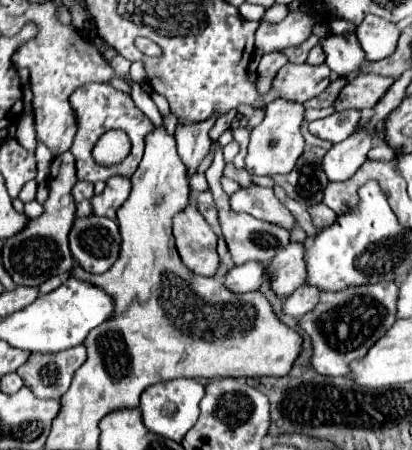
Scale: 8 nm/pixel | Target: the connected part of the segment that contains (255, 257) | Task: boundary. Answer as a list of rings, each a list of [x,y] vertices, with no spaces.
[[[212,141],[210,153],[214,155],[214,161],[212,161],[212,165],[208,167],[208,171],[206,171],[206,179],[208,179],[210,191],[214,193],[214,201],[216,201],[216,205],[218,205],[220,227],[222,227],[222,233],[224,233],[228,251],[230,251],[230,255],[232,255],[232,261],[234,261],[236,265],[242,265],[242,263],[248,263],[248,261],[268,263],[280,249],[284,249],[284,247],[290,243],[290,233],[288,233],[288,231],[282,231],[282,227],[274,227],[274,225],[262,223],[260,219],[254,219],[254,217],[250,217],[248,213],[236,213],[236,211],[232,211],[232,207],[230,207],[230,197],[228,197],[228,195],[222,191],[222,187],[220,187],[220,177],[222,177],[222,171],[224,171],[224,157],[222,157],[222,147],[220,147],[218,141]]]

